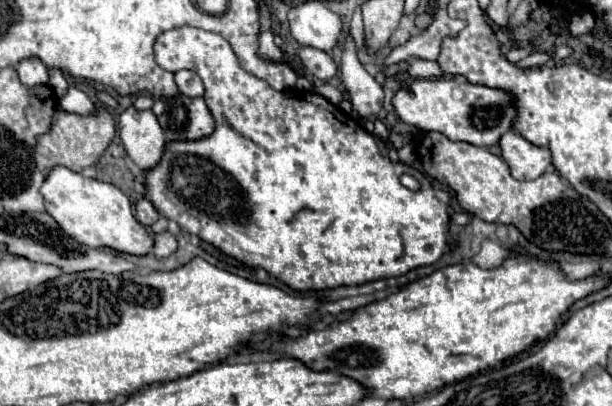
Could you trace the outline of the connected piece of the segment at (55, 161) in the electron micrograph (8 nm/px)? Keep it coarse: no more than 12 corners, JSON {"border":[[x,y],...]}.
{"border":[[58,110],[34,148],[44,174],[82,172],[116,134],[112,114]]}

